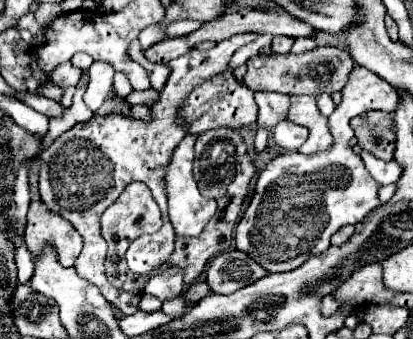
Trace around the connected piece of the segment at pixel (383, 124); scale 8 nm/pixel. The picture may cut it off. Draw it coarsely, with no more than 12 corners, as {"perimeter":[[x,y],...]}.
{"perimeter":[[393,112],[351,118],[357,144],[393,160]]}

